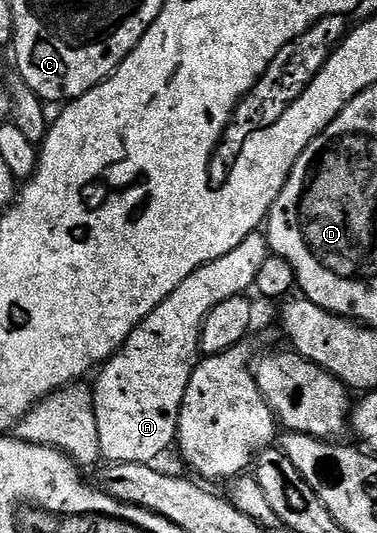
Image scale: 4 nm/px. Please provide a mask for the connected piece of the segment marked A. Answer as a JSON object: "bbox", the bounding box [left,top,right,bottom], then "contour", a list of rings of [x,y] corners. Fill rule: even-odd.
{"bbox":[92,230,271,464],"contour":[[[257,230],[244,237],[232,253],[200,265],[192,277],[184,277],[170,296],[136,325],[134,332],[122,342],[121,349],[101,364],[92,390],[96,433],[102,459],[107,464],[153,464],[158,461],[154,459],[175,446],[181,402],[200,355],[198,342],[204,317],[220,301],[246,295],[255,286],[261,265],[271,255],[265,234]]]}

